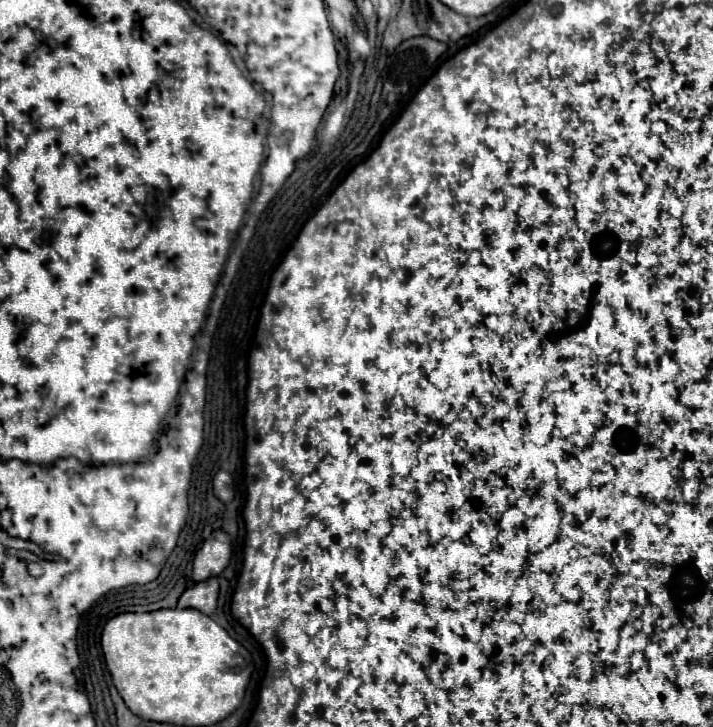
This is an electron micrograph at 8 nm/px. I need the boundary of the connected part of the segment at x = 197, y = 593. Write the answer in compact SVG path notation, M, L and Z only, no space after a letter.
M217 578L197 582L193 588L187 588L181 594L177 608L195 608L195 610L211 616L217 606L217 594L219 594Z

